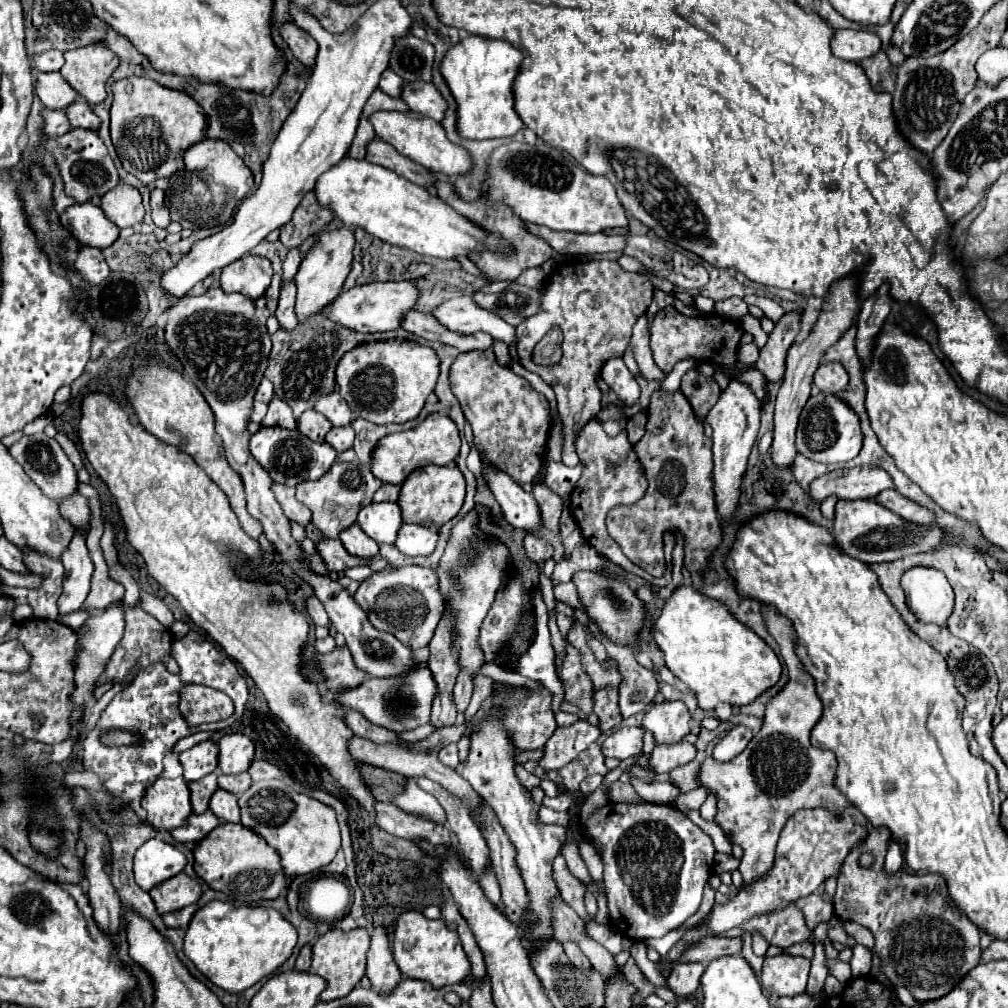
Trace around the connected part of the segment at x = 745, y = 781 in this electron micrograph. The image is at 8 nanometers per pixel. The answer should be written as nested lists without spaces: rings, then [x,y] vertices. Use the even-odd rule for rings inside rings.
[[[763,606],[761,612],[769,632],[781,648],[789,680],[773,698],[769,698],[763,726],[749,746],[727,764],[719,764],[711,756],[705,758],[697,774],[697,780],[717,794],[715,824],[727,834],[731,844],[743,848],[743,860],[739,864],[743,884],[755,884],[759,876],[767,876],[771,864],[775,864],[775,844],[791,814],[803,808],[827,806],[835,816],[841,816],[843,810],[851,806],[851,802],[835,788],[835,754],[813,748],[809,742],[809,732],[821,718],[823,704],[815,692],[813,678],[805,672],[793,650],[795,632],[791,622],[779,616],[773,606]]]

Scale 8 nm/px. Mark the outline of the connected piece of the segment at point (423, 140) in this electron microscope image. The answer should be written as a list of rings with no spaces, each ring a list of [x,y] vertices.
[[[377,110],[369,116],[369,122],[373,124],[375,136],[379,136],[387,144],[391,144],[399,154],[403,154],[403,156],[411,158],[413,162],[425,166],[427,170],[443,172],[443,174],[455,178],[457,174],[463,174],[471,168],[471,156],[467,154],[467,150],[463,146],[449,142],[443,126],[435,120],[427,120],[427,118],[423,118],[411,110],[407,110],[407,112]]]

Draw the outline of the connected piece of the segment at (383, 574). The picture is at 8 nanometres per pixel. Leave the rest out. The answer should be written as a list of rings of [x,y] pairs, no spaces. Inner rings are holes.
[[[387,566],[385,570],[375,572],[367,580],[363,580],[353,598],[367,612],[371,624],[377,630],[391,632],[411,650],[429,644],[435,626],[445,610],[443,596],[439,596],[439,578],[435,576],[433,570],[421,566],[405,566],[405,568]]]

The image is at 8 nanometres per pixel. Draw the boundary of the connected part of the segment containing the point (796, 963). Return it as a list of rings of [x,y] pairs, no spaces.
[[[777,954],[765,958],[761,984],[769,996],[797,996],[805,992],[811,962],[801,956]]]

